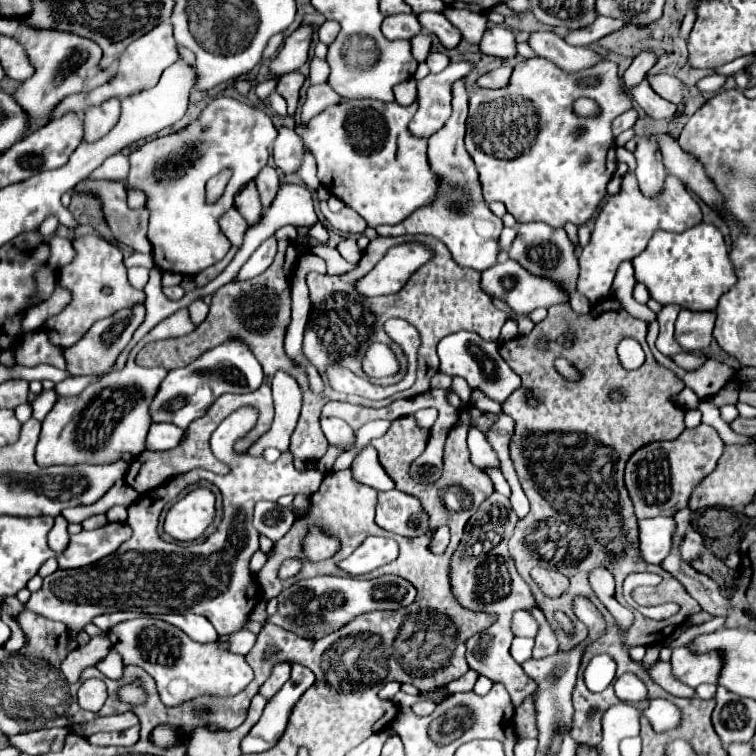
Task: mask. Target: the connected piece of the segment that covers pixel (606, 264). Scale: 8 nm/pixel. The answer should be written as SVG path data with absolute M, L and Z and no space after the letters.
M629 170L627 174L623 174L621 190L609 196L607 202L601 206L601 212L593 226L591 240L579 254L577 290L583 296L587 296L591 304L601 302L603 298L609 296L609 288L615 278L617 266L623 260L633 260L639 252L643 252L655 230L661 228L669 232L683 232L699 224L701 218L703 214L699 204L695 202L695 198L689 194L689 190L679 178L667 176L663 192L659 196L643 196L635 180L635 174Z

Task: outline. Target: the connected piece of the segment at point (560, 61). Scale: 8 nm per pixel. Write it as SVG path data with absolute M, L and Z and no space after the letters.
M535 32L529 38L529 46L535 50L537 56L543 56L563 68L565 72L581 72L587 70L601 60L605 60L599 52L587 48L587 46L571 46L555 32Z

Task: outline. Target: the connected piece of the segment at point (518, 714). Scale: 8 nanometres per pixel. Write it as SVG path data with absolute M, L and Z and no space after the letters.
M527 698L517 710L515 710L515 732L517 736L523 738L537 738L537 726L535 726L535 708L533 708L533 700Z

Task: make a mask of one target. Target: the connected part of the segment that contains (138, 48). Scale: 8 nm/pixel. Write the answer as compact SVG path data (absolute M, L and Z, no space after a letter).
M163 22L163 24L155 26L151 32L147 32L145 36L141 36L139 40L135 40L133 44L127 46L127 50L119 58L119 66L117 66L117 70L115 70L115 74L111 76L109 82L105 82L105 84L101 84L101 86L97 86L93 90L83 90L79 94L71 94L71 96L63 98L61 104L51 110L51 120L59 118L59 116L63 116L67 112L75 112L75 114L83 116L83 112L87 108L99 106L99 104L103 104L103 100L109 100L109 98L125 98L125 96L137 94L141 90L147 90L147 88L151 88L159 80L161 72L167 66L175 64L179 58L181 56L179 56L179 50L177 50L177 42L173 38L173 28L171 28L169 22Z

